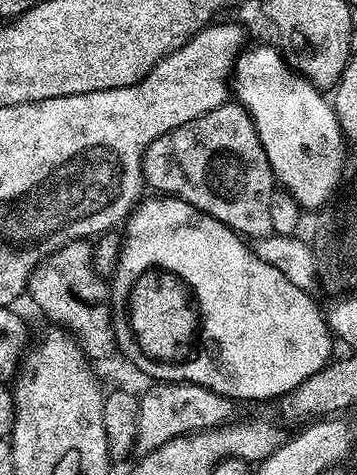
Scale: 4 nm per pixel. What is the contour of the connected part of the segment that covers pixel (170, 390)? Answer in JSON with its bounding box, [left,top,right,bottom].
[137,382,234,453]

